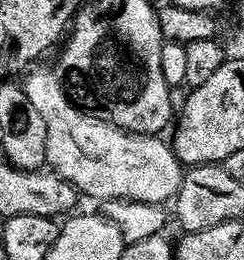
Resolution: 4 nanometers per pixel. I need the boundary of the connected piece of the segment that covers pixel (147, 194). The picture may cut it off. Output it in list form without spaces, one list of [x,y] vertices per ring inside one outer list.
[[[35,68],[26,75],[27,82],[22,83],[23,91],[29,96],[33,108],[37,108],[39,115],[45,119],[45,132],[47,133],[47,166],[54,173],[63,178],[79,191],[80,195],[99,198],[103,202],[121,201],[137,202],[141,205],[162,207],[170,203],[178,195],[183,183],[184,167],[179,157],[170,145],[167,146],[159,136],[138,136],[125,134],[108,122],[98,122],[89,114],[84,114],[79,107],[74,106],[67,97],[65,83],[54,69],[39,70]]]

